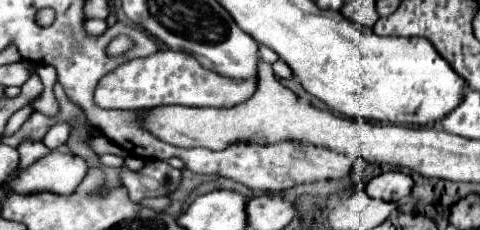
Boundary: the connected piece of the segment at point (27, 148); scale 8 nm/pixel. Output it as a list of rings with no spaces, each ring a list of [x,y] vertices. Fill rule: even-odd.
[[[25,140],[25,144],[21,144],[19,150],[19,168],[17,170],[25,170],[29,168],[31,164],[35,164],[37,160],[41,160],[43,156],[47,156],[51,150],[43,144],[43,142],[31,142],[31,140]]]

